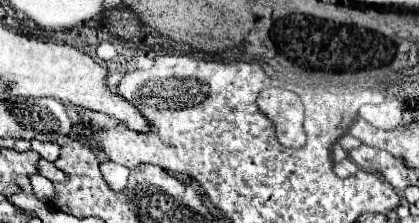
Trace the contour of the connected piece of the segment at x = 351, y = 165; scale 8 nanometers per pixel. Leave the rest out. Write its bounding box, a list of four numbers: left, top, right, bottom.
[333,158,359,178]

